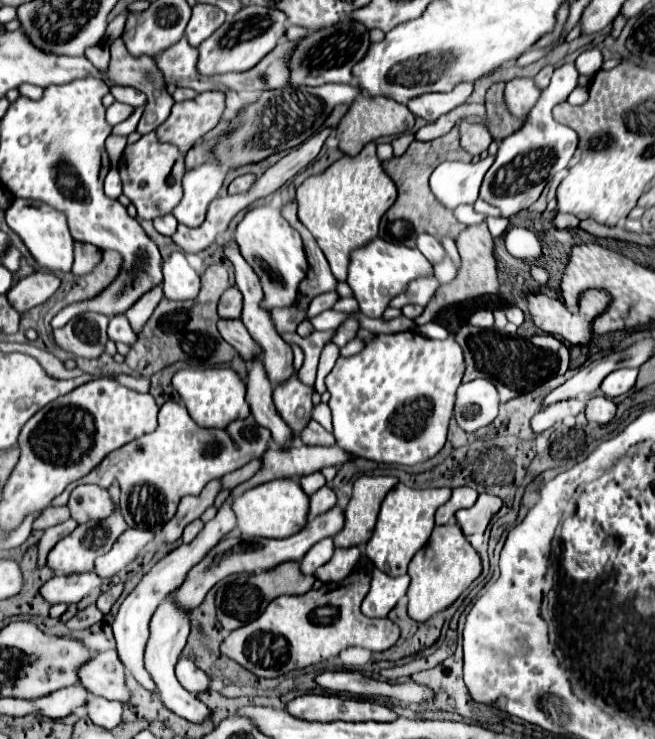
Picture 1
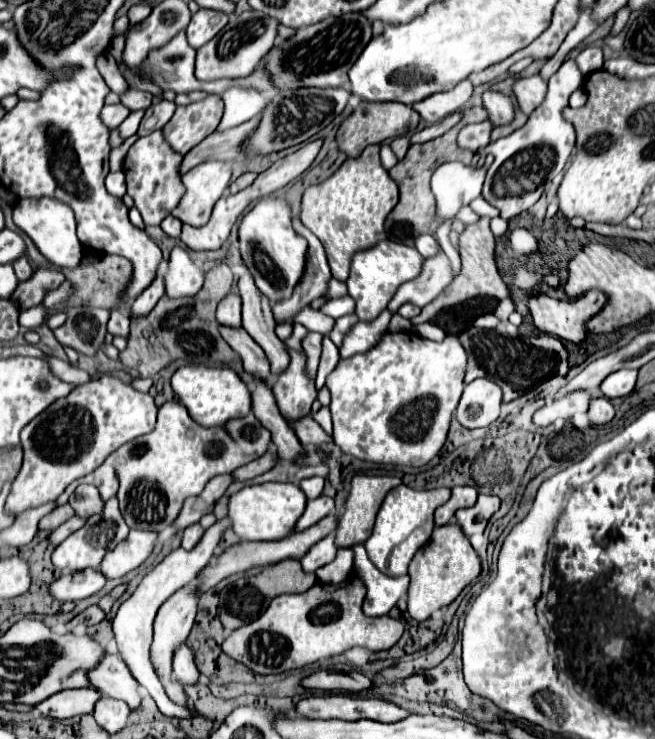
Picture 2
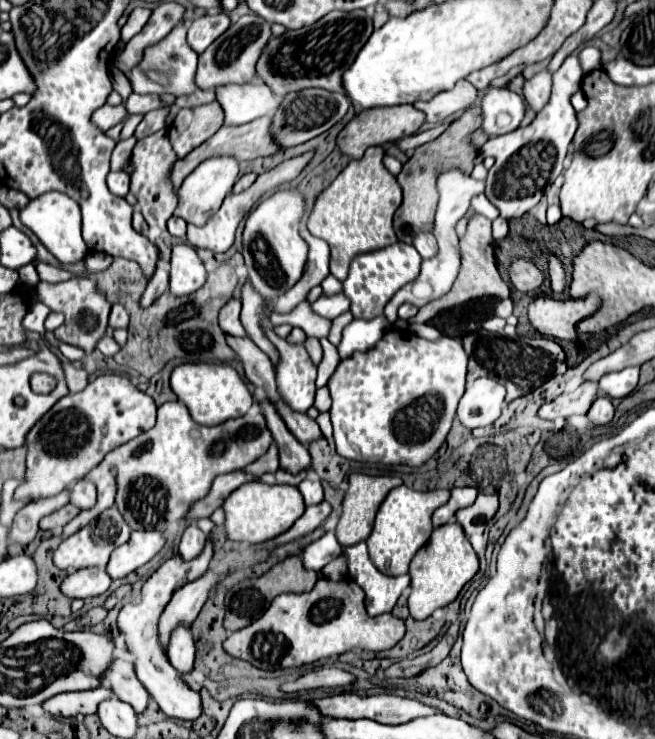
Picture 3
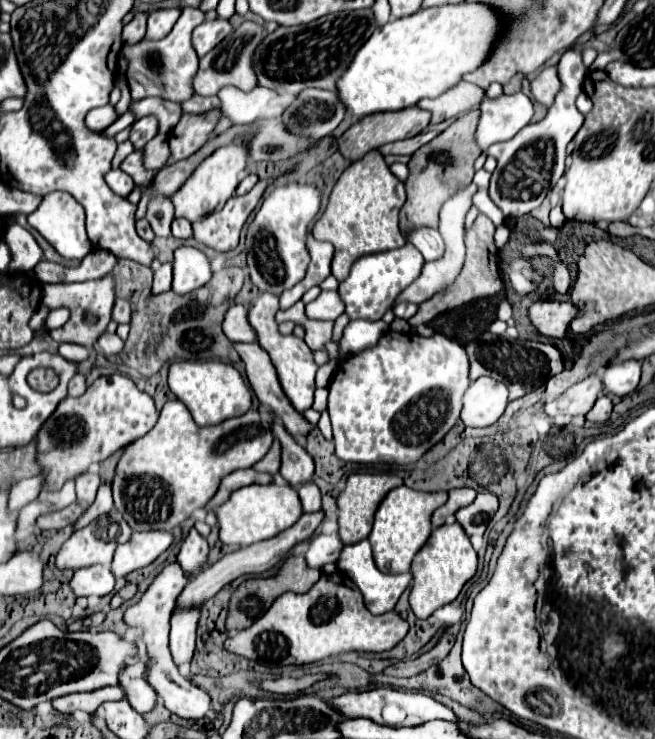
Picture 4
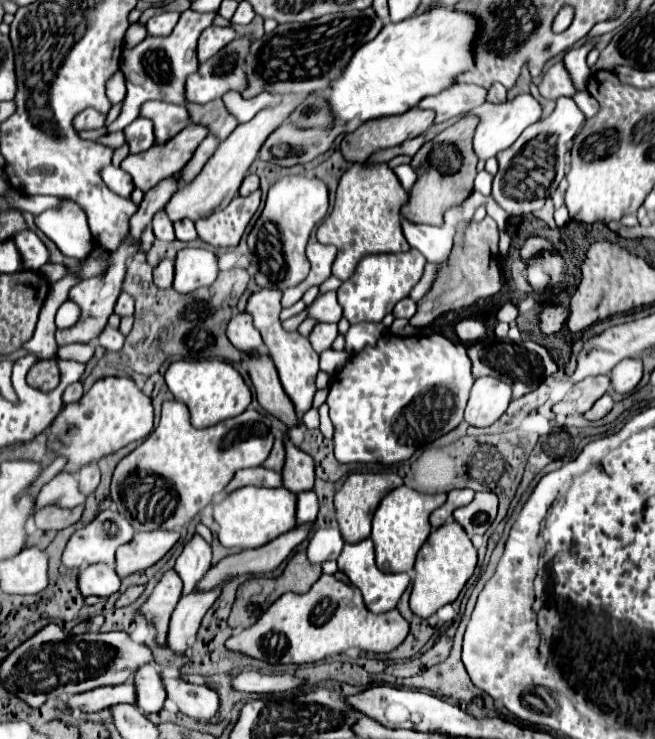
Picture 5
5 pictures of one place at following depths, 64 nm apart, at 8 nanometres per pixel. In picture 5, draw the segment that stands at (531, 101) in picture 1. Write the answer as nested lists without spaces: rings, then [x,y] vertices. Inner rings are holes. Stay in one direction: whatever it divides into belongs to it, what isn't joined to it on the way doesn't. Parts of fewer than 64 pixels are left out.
[[[562,62],[554,64],[542,76],[542,82],[538,84],[538,88],[540,88],[540,94],[550,100],[556,100],[560,96],[574,96],[578,92],[578,88],[572,82],[572,76],[568,74],[568,70],[564,70]]]

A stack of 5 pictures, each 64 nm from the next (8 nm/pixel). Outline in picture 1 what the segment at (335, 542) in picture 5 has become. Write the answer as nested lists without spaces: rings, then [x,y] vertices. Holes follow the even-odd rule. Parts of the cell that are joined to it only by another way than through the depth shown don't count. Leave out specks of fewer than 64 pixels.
[[[324,538],[320,540],[318,544],[314,544],[306,556],[302,558],[300,566],[302,566],[302,572],[304,574],[314,574],[316,568],[320,568],[322,564],[326,564],[334,554],[334,544],[332,544],[332,538]]]

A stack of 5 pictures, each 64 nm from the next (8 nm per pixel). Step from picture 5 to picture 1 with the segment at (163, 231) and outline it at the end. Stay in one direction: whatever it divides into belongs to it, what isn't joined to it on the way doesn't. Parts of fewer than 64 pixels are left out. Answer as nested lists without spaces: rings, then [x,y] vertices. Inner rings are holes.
[[[156,132],[142,136],[138,142],[128,144],[120,158],[120,176],[124,184],[124,194],[132,200],[138,216],[144,220],[154,220],[166,216],[182,198],[182,176],[184,176],[184,156],[172,144],[162,144]]]

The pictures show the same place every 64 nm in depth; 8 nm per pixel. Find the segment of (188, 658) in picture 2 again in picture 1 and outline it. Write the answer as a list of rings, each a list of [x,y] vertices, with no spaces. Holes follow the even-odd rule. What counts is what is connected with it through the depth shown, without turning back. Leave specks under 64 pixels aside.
[[[180,656],[176,664],[176,678],[192,694],[198,694],[208,688],[208,676],[188,656]]]

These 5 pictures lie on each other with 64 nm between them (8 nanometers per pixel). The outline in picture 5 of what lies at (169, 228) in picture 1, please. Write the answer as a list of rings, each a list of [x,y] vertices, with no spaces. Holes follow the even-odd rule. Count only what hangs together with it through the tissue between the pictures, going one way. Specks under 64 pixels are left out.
[[[180,220],[174,224],[174,230],[176,230],[176,238],[182,240],[182,242],[190,242],[190,240],[196,240],[198,234],[196,234],[196,228],[194,228],[194,222],[192,220]]]

